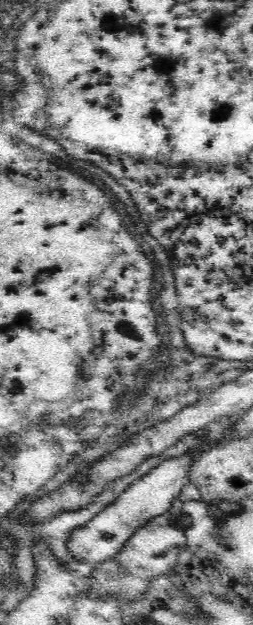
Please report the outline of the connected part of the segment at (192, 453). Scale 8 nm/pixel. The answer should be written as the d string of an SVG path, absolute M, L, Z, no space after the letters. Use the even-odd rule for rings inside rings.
M193 443L190 449L172 459L161 461L140 479L134 480L120 495L117 500L110 503L100 513L97 513L84 525L74 528L65 541L67 552L76 561L100 563L114 557L124 541L151 517L162 515L172 505L174 497L178 495L190 481L190 469L194 467L196 459L202 455L204 444Z

